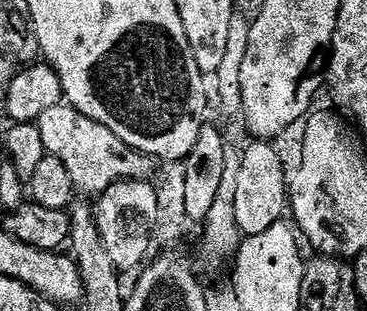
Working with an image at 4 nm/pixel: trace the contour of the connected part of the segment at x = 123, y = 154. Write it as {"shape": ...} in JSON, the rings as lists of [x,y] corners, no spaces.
{"shape":[[[65,102],[52,105],[52,109],[40,113],[36,122],[46,154],[56,157],[56,161],[64,165],[68,177],[79,192],[87,191],[91,197],[97,197],[104,189],[123,183],[126,179],[150,181],[155,178],[153,175],[156,160],[151,155],[124,145],[124,141],[120,141],[120,137],[116,137],[112,129],[100,125],[100,121],[92,121],[92,117],[84,117],[84,113]]]}

